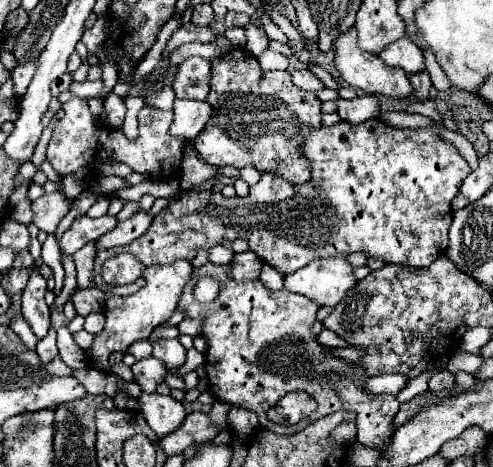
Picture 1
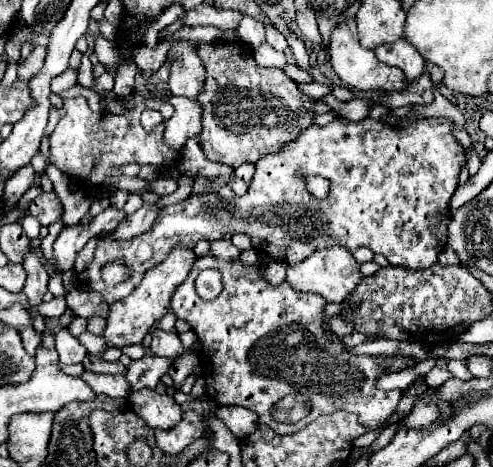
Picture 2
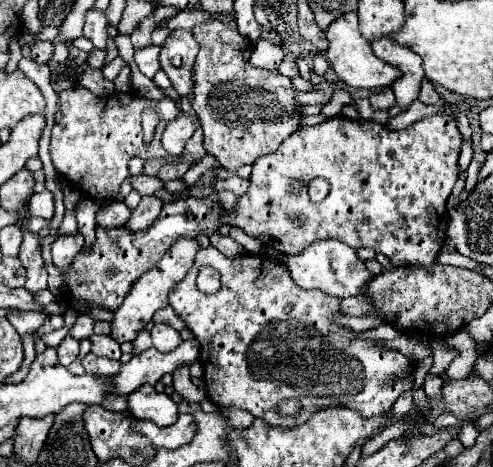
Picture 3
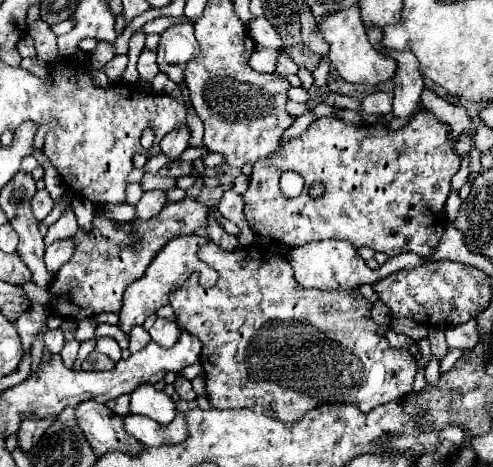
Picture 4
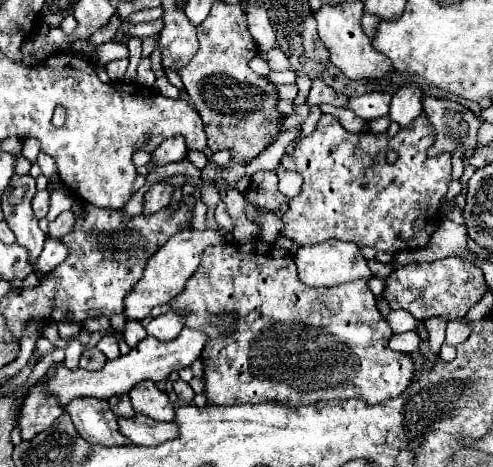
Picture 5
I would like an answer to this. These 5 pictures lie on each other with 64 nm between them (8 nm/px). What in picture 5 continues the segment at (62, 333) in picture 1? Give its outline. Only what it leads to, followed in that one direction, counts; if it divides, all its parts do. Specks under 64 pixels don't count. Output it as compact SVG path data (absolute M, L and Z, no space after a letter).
M74 338L68 346L66 346L66 358L64 358L64 364L70 368L70 370L76 370L78 368L78 360L80 360L80 354L82 354L82 344Z

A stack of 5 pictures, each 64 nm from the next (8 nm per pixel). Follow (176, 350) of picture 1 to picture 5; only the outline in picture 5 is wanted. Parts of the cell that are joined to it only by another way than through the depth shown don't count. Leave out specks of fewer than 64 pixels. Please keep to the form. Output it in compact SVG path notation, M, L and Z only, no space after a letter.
M170 310L170 312L166 312L164 316L154 318L154 320L146 326L146 332L148 332L150 336L154 336L156 340L160 340L160 342L168 342L168 340L174 340L174 338L180 334L182 328L184 328L184 318L180 316L180 312Z

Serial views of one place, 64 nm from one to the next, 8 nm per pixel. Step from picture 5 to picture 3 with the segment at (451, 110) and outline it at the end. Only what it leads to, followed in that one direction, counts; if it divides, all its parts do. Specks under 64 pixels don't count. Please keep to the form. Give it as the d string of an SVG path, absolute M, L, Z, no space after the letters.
M426 78L422 80L420 92L418 92L418 100L422 100L424 104L438 104L438 100L440 100L440 96L438 96L438 92L434 90L432 82L428 82Z

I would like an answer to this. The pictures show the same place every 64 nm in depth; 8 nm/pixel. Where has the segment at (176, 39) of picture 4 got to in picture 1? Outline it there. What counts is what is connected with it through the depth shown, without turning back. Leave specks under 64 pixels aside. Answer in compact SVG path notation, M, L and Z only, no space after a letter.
M190 56L178 66L178 74L174 80L176 98L188 100L206 100L210 92L212 78L212 62L206 58Z

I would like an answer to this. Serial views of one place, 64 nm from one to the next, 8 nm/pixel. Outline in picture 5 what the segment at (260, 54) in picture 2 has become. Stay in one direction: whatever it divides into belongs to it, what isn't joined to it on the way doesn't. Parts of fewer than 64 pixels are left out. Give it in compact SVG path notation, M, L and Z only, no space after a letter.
M256 54L252 60L250 60L250 68L258 74L258 76L268 76L270 74L270 68L268 68L268 62L260 56L260 54Z

